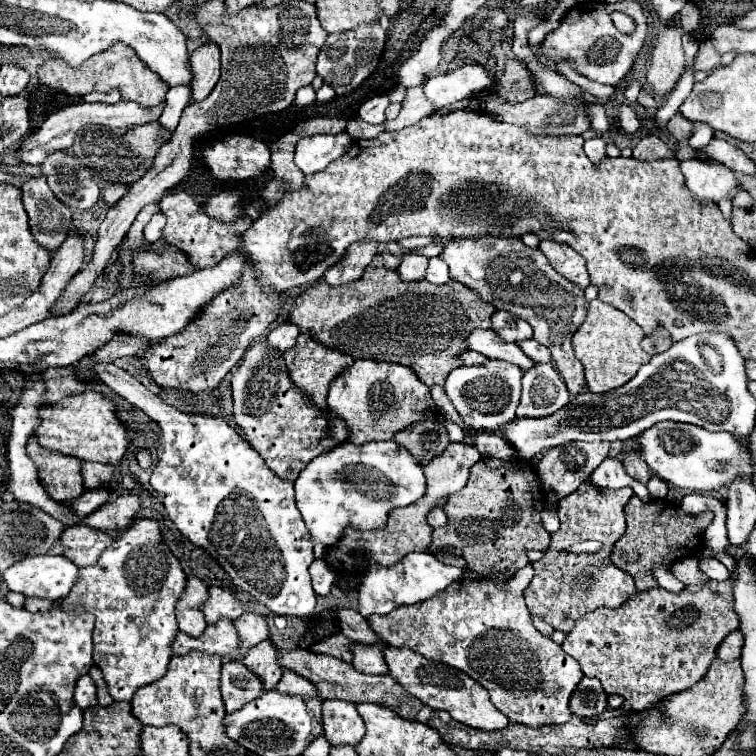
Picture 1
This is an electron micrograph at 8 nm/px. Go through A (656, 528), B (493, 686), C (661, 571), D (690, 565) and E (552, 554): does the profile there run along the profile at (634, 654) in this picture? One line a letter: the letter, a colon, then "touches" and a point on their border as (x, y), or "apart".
A: touches (647, 590)
B: touches (574, 658)
C: touches (672, 591)
D: touches (697, 584)
E: touches (602, 607)

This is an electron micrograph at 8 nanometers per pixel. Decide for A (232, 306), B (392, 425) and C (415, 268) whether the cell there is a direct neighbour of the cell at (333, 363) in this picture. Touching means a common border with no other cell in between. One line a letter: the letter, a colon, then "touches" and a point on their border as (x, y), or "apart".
A: apart
B: touches (333, 382)
C: apart

